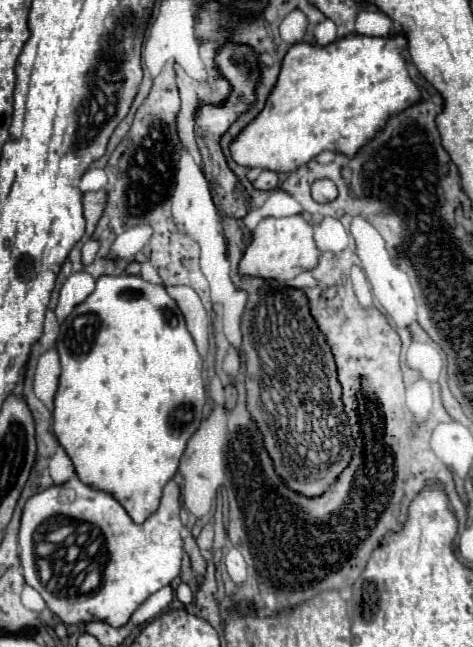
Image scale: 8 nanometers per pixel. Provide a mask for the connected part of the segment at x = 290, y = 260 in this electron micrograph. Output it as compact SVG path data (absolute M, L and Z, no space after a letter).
M302 214L288 218L264 218L252 232L246 252L238 264L238 276L286 282L296 278L300 272L312 270L318 264L318 248L312 232L312 224Z

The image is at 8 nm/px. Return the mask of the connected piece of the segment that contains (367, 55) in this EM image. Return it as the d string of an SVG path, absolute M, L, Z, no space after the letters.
M358 34L340 38L328 46L294 44L282 60L276 88L272 88L272 96L268 96L264 110L232 140L230 152L234 162L246 168L294 172L328 148L354 156L392 114L398 114L420 100L420 90L408 76L402 60L402 46L406 46L402 36L370 38Z

